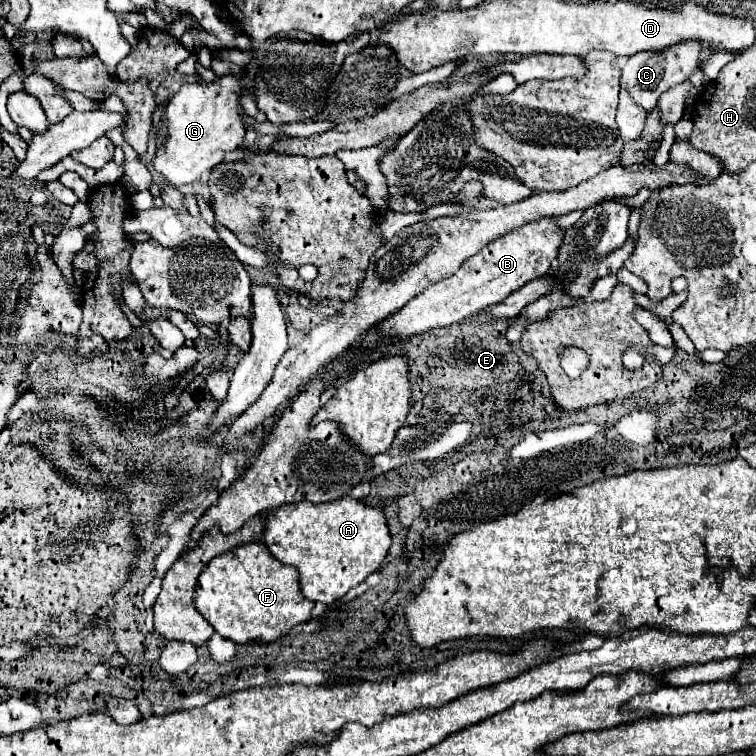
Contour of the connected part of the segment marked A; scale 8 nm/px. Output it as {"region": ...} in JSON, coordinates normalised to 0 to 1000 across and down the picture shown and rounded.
{"region":[[[448,659],[425,667],[374,667],[358,675],[348,717],[366,741],[396,754],[398,783],[406,794],[440,799],[491,757],[501,754],[515,730],[517,709],[501,672],[467,659]]]}

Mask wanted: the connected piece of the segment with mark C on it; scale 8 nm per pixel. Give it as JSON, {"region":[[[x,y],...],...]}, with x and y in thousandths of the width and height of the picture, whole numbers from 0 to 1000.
{"region":[[[896,56],[896,61],[885,61],[885,66],[872,66],[872,69],[848,69],[840,71],[829,79],[829,85],[821,93],[821,108],[832,119],[835,130],[861,148],[872,132],[872,127],[885,119],[893,111],[901,111],[906,106],[917,106],[917,112],[925,119],[934,114],[939,104],[931,97],[922,93],[922,79],[927,74],[927,56]]]}

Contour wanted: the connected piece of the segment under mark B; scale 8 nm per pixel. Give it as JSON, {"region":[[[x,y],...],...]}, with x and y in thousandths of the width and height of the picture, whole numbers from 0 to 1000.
{"region":[[[718,288],[705,296],[694,296],[687,304],[657,315],[655,320],[644,323],[634,336],[623,339],[610,349],[604,362],[578,376],[570,376],[544,399],[538,399],[530,410],[520,413],[501,429],[501,437],[509,439],[512,447],[530,450],[546,442],[560,442],[570,434],[594,431],[610,426],[620,418],[639,413],[644,405],[655,399],[665,399],[679,384],[687,384],[697,373],[716,368],[726,360],[729,349],[739,336],[739,325],[745,320],[745,302],[737,299],[734,288]]]}

